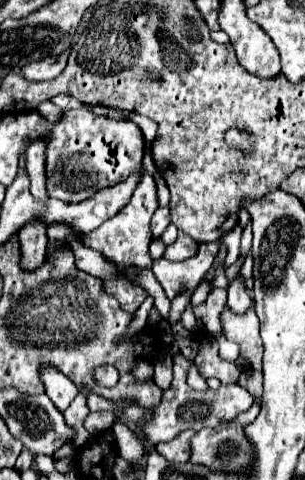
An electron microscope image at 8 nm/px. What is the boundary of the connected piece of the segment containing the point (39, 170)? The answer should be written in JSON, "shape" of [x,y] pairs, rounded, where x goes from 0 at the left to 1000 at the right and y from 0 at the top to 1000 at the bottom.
{"shape":[[[125,288],[85,317],[85,350],[98,363],[98,404],[118,417],[157,417],[151,400],[151,308],[157,292]]]}

